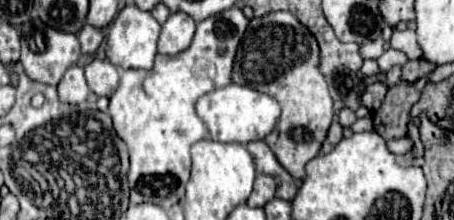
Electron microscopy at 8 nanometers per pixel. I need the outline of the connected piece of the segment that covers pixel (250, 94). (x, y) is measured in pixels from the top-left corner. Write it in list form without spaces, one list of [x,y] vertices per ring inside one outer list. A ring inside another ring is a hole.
[[[230,83],[226,87],[220,87],[220,89],[214,89],[206,95],[202,95],[196,103],[196,113],[206,123],[210,137],[214,141],[222,141],[222,143],[236,141],[236,143],[246,145],[248,141],[264,139],[274,129],[274,125],[280,117],[280,105],[276,103],[276,99],[268,97],[266,93],[260,93],[246,85]]]

